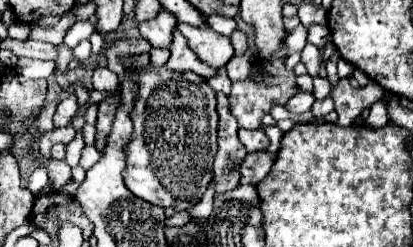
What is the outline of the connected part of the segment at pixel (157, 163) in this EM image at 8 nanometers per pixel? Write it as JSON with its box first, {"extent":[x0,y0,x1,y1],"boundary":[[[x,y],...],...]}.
{"extent":[122,66,216,210],"boundary":[[[166,66],[138,70],[138,80],[142,80],[142,96],[134,106],[134,136],[128,146],[128,162],[122,172],[128,190],[162,208],[188,210],[200,202],[208,184],[212,182],[212,162],[216,156],[216,92],[206,84],[206,80],[194,72],[170,72]]]}

